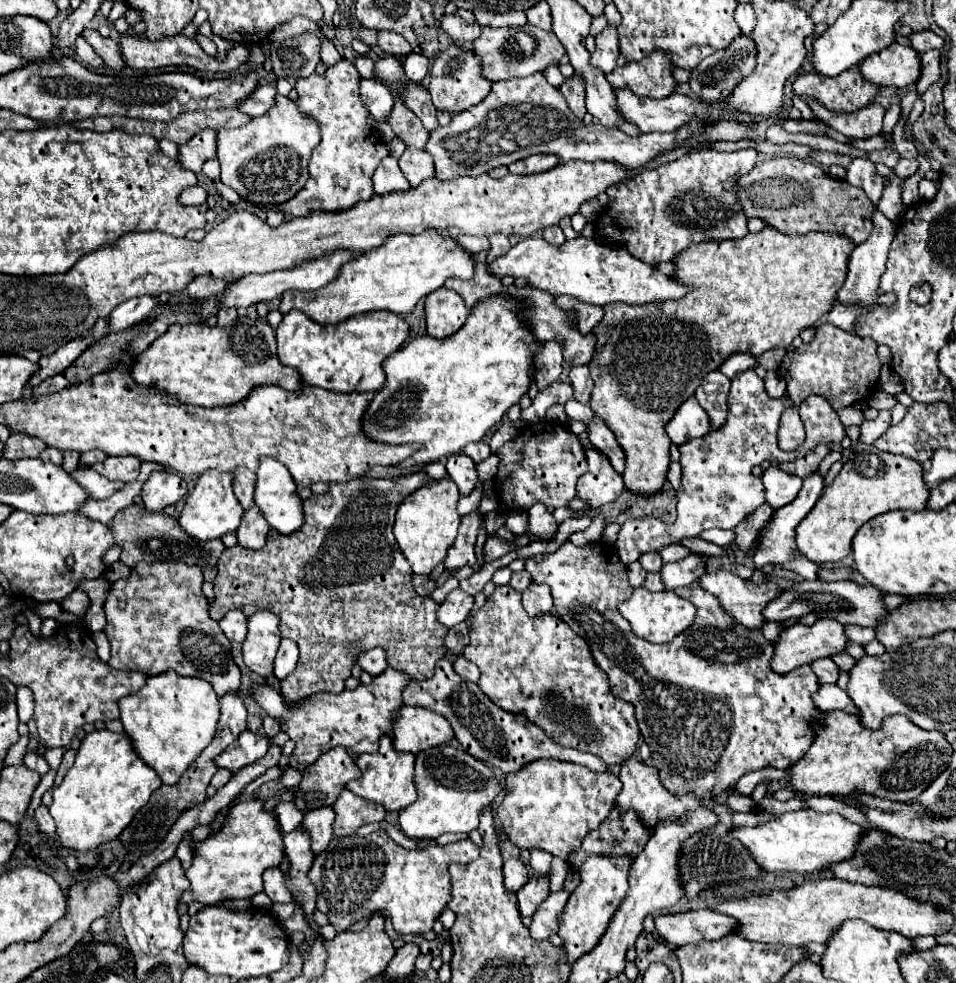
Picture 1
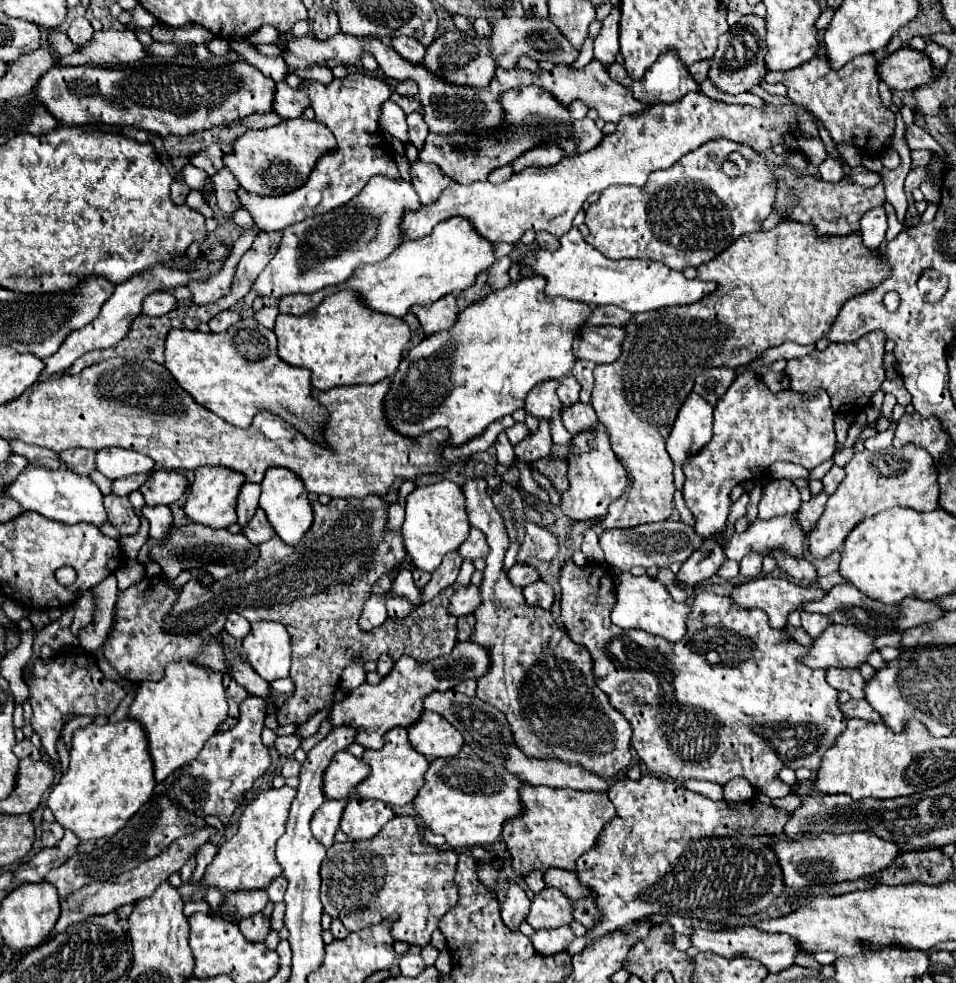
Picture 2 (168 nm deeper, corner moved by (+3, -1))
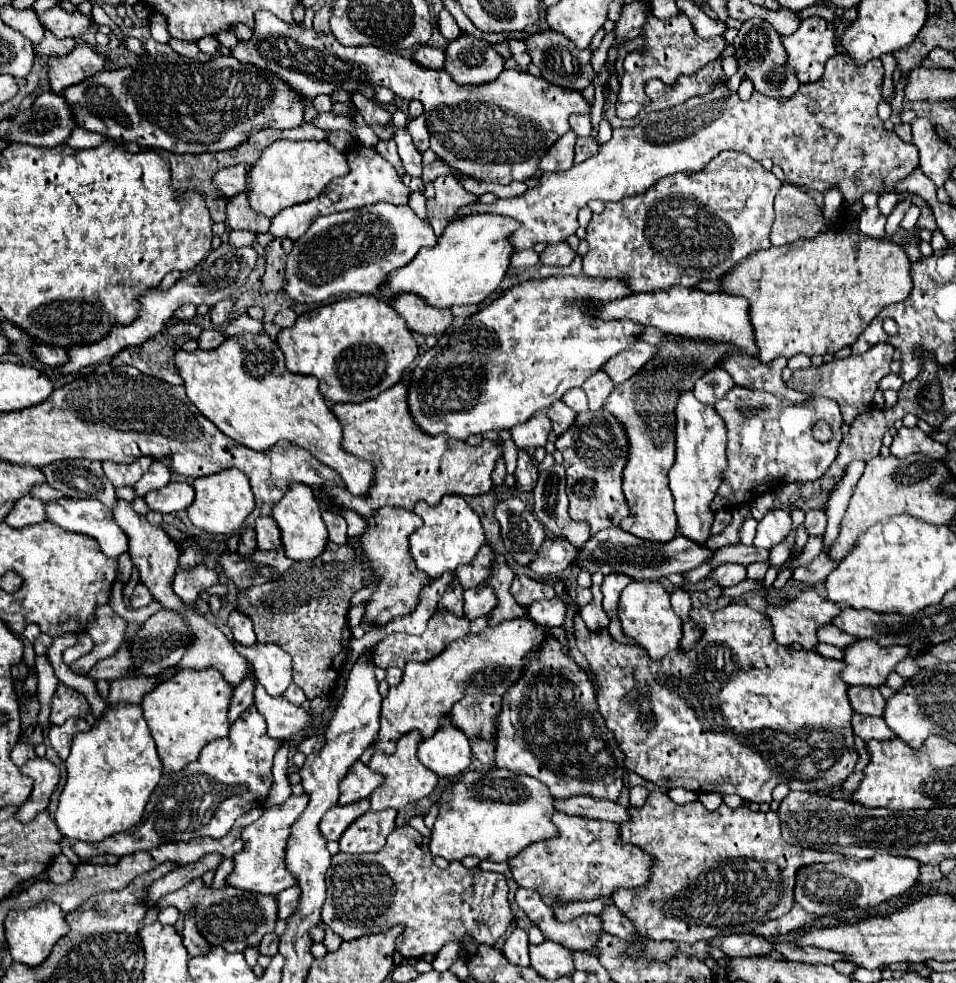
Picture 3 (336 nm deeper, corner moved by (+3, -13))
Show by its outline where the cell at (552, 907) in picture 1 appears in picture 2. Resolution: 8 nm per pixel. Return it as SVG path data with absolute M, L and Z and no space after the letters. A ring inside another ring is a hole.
M562 926L556 930L538 930L530 940L536 952L544 956L554 956L568 948L568 944L574 940L574 932L570 930L570 926Z

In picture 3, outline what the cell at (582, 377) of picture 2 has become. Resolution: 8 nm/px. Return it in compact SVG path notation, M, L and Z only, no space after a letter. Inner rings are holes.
M596 372L596 374L592 374L584 384L582 384L582 390L586 392L586 396L588 396L588 404L590 404L590 410L600 410L602 408L602 402L604 402L604 398L610 394L610 390L612 390L612 380L608 378L608 374L606 372Z

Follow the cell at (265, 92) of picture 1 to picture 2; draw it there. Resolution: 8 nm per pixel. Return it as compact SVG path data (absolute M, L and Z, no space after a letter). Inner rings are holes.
M280 82L276 86L276 98L274 98L276 114L280 114L282 118L300 118L306 108L310 108L310 102L300 88L290 88L286 82Z

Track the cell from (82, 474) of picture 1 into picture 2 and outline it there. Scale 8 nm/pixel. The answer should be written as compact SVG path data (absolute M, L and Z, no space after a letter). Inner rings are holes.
M150 470L148 474L134 474L134 476L128 476L128 478L120 478L120 480L114 480L114 486L112 486L112 492L116 496L128 496L132 494L134 490L138 490L150 476L152 476L154 470Z

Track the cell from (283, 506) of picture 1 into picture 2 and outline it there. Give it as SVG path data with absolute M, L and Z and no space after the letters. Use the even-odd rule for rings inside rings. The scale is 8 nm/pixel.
M270 468L262 480L262 496L260 496L260 508L266 512L272 528L276 530L276 534L290 546L294 546L296 542L300 542L300 538L308 532L308 528L312 526L312 518L314 518L314 510L312 504L308 500L308 492L304 490L304 484L300 482L300 478L296 478L296 474L292 474L292 470L284 470L284 468Z

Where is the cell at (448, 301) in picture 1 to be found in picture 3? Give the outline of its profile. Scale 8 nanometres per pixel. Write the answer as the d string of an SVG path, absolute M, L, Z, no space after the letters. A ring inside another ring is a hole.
M402 294L396 302L392 302L392 306L406 320L408 328L422 336L440 338L454 318L450 310L436 310L426 302L420 302L414 294Z

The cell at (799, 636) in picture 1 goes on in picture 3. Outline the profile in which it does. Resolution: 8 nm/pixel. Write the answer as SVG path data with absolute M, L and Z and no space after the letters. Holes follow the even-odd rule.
M858 640L842 648L844 670L840 678L850 686L878 688L894 666L906 658L906 646L878 646L874 640Z

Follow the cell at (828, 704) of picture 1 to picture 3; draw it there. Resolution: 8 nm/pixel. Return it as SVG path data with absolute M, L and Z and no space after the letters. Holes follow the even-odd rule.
M854 714L852 728L854 728L854 734L860 736L862 740L890 740L890 738L894 738L892 730L886 726L886 722L880 716Z

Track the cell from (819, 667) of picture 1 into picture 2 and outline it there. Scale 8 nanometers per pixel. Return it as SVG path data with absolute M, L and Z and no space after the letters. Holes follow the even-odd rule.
M828 668L828 684L838 690L846 690L856 700L864 698L864 682L866 680L856 668Z

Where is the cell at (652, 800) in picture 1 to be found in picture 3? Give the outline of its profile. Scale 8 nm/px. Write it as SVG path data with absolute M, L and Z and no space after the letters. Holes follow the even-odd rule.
M652 790L644 806L628 806L628 816L630 820L620 824L620 838L650 854L654 858L650 866L652 870L646 884L630 890L616 890L610 898L614 906L636 926L636 930L652 940L690 944L724 934L752 932L756 926L784 916L792 908L794 876L800 866L842 858L840 854L786 844L780 834L778 812L772 810L764 814L752 812L746 806L730 808L722 804L718 810L708 812L698 800L680 806L672 802L668 794Z

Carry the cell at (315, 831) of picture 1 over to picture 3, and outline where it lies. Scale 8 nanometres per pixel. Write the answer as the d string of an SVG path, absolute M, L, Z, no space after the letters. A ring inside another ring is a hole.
M358 800L354 804L346 804L346 806L334 806L330 808L324 818L320 820L320 834L326 840L338 840L342 836L342 832L364 812L370 810L370 802L368 800Z

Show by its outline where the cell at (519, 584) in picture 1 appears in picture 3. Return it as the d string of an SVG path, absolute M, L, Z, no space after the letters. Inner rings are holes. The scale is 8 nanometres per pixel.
M516 574L512 586L510 586L510 594L514 596L514 600L518 604L530 606L534 600L542 600L542 598L554 598L556 592L550 584L542 584L536 582L524 574Z

